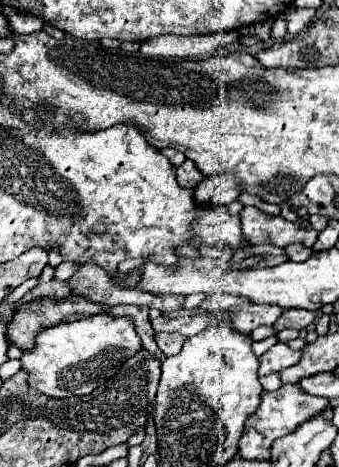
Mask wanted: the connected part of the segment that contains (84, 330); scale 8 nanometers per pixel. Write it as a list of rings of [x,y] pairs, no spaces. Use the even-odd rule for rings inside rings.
[[[96,314],[42,330],[36,338],[36,348],[24,352],[20,362],[28,372],[28,384],[32,388],[52,398],[68,398],[90,394],[96,386],[116,374],[116,370],[140,348],[142,340],[132,318]]]

